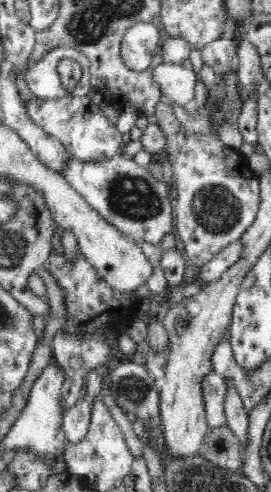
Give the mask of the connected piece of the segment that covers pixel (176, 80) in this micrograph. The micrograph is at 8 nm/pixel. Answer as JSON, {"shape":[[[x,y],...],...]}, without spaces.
{"shape":[[[188,59],[183,63],[162,62],[153,69],[152,76],[159,87],[161,98],[171,105],[177,103],[186,107],[195,97],[195,82],[199,74],[193,72]]]}

